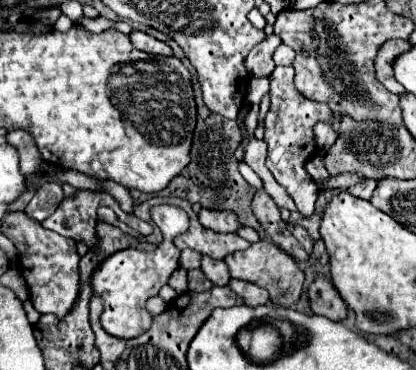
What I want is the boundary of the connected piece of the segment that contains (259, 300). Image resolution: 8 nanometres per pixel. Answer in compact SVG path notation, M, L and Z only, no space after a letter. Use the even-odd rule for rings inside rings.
M232 279L230 283L230 289L236 291L244 303L248 307L260 307L260 305L266 305L270 299L268 299L268 291L264 291L262 287L256 287L252 283L244 283L244 281L238 281L238 279Z

